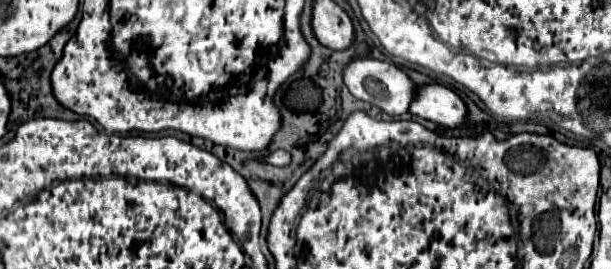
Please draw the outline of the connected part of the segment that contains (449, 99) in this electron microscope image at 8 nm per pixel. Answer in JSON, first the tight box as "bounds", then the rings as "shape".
{"bounds":[410,83,468,127],"shape":[[[440,83],[418,85],[410,103],[410,113],[444,127],[460,127],[468,117],[464,101],[452,89]]]}

